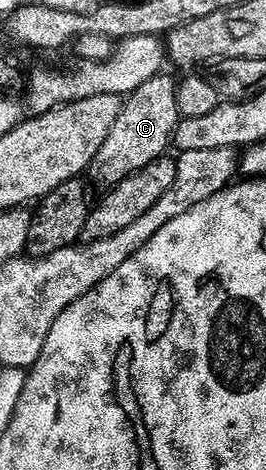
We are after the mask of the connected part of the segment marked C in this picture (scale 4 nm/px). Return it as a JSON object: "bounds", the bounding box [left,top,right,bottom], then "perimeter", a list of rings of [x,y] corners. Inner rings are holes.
{"bounds":[87,73,182,189],"perimeter":[[[162,73],[139,85],[139,89],[131,92],[122,102],[119,117],[115,117],[115,125],[111,133],[107,133],[107,141],[103,141],[99,153],[95,153],[95,161],[91,161],[87,172],[88,182],[94,188],[108,189],[119,185],[127,177],[139,173],[139,169],[147,169],[147,165],[157,162],[168,152],[165,150],[170,150],[173,134],[182,120],[177,84],[176,78]]]}

